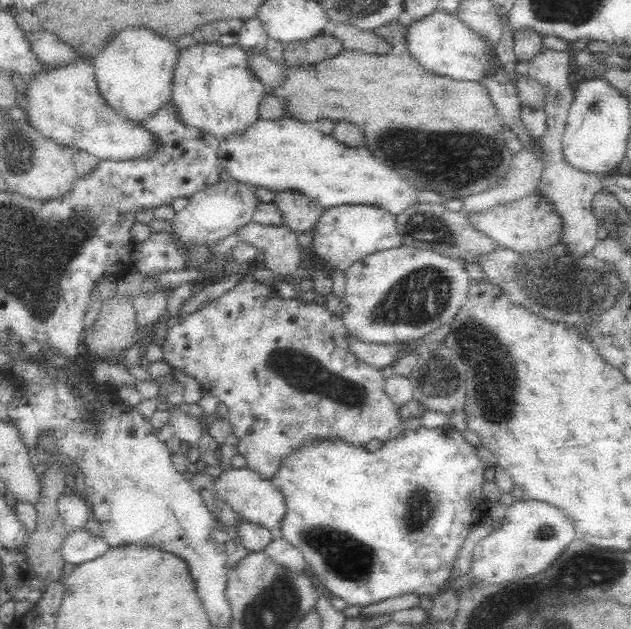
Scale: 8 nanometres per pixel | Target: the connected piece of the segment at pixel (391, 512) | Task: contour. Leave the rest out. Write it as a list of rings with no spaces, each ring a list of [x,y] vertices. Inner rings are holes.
[[[449,424],[437,429],[420,426],[416,429],[404,430],[397,437],[383,442],[379,449],[371,451],[367,444],[351,442],[341,435],[305,440],[285,452],[280,457],[276,470],[268,477],[271,485],[279,490],[284,503],[283,515],[276,525],[277,536],[301,551],[309,567],[324,585],[323,590],[327,594],[337,595],[347,600],[349,605],[375,603],[411,592],[419,593],[424,601],[429,600],[449,578],[457,551],[465,540],[469,528],[482,519],[488,518],[487,499],[481,493],[480,486],[487,464],[477,456],[476,448],[465,439],[461,431],[457,431]]]

